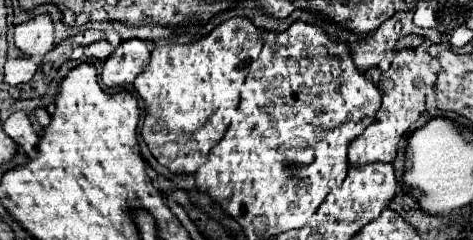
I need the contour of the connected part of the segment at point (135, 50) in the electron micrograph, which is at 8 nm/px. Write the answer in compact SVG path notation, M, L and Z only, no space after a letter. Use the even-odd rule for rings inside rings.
M142 39L122 41L102 63L102 81L106 87L126 87L150 59L150 43Z

